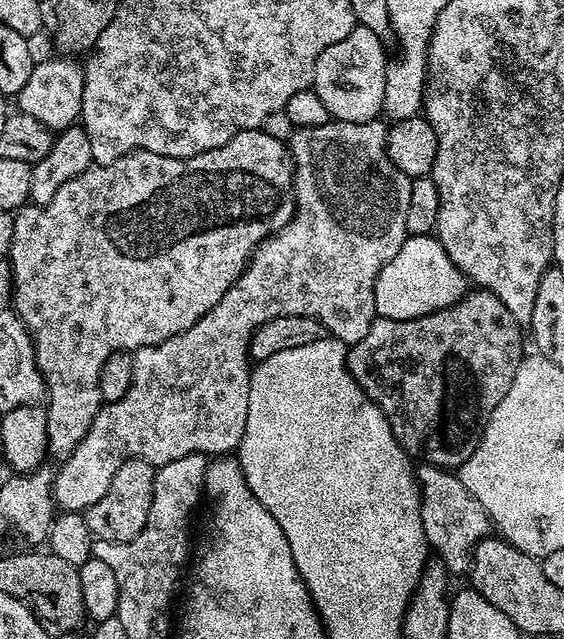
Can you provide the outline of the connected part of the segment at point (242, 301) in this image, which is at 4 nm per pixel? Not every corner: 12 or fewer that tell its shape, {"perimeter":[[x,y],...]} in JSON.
{"perimeter":[[387,123],[295,129],[294,218],[200,321],[133,351],[54,477],[237,451],[250,337],[368,336],[412,180]]}

